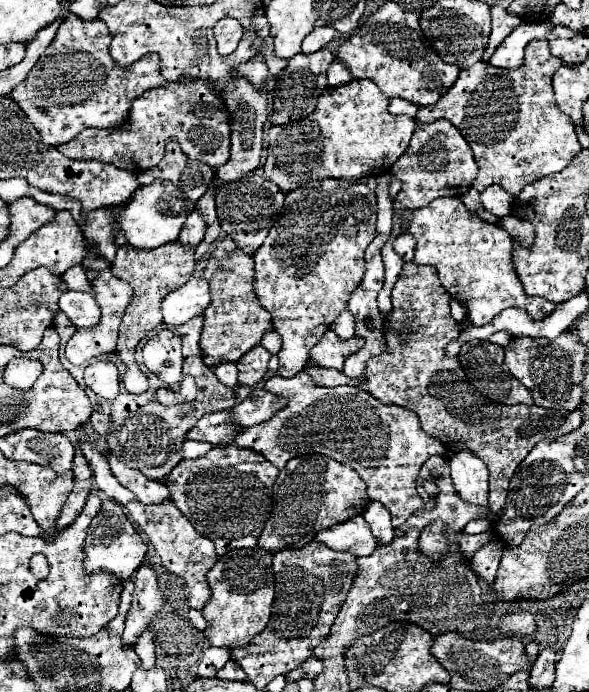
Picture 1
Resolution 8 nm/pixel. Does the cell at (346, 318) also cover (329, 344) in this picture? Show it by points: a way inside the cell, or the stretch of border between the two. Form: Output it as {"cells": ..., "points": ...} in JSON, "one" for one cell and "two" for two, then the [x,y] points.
{"cells":"two","points":[[331,329],[333,332],[335,332],[337,338],[340,338],[344,341],[347,341],[348,339],[354,337]]}

